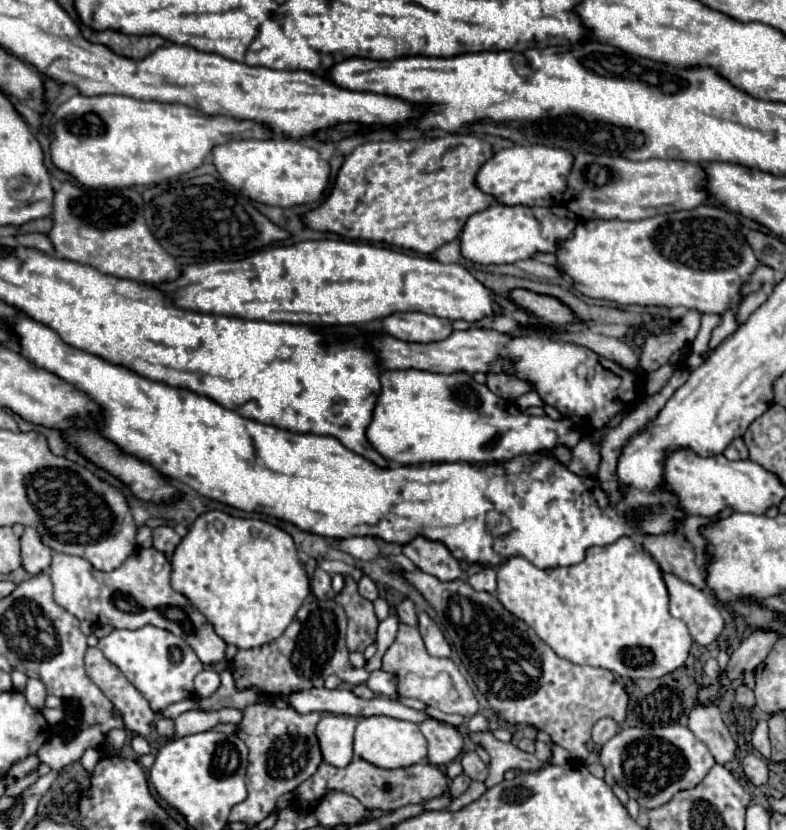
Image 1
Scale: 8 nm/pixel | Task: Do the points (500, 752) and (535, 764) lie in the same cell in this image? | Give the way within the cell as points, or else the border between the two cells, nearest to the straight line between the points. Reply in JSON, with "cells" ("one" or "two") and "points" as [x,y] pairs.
{"cells":"one","points":[[532,759]]}

